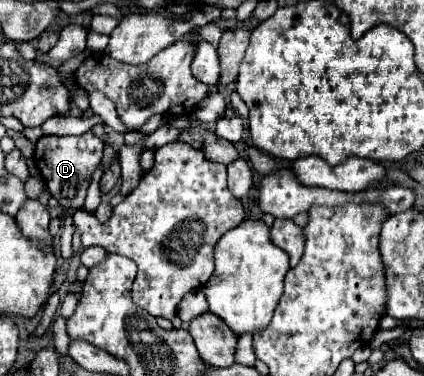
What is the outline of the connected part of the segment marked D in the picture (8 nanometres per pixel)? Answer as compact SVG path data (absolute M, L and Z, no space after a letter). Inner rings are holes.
M90 130L80 136L42 136L36 142L34 162L42 172L50 194L60 202L60 206L74 210L82 208L92 174L102 158L102 150L104 150L104 140L100 140Z

